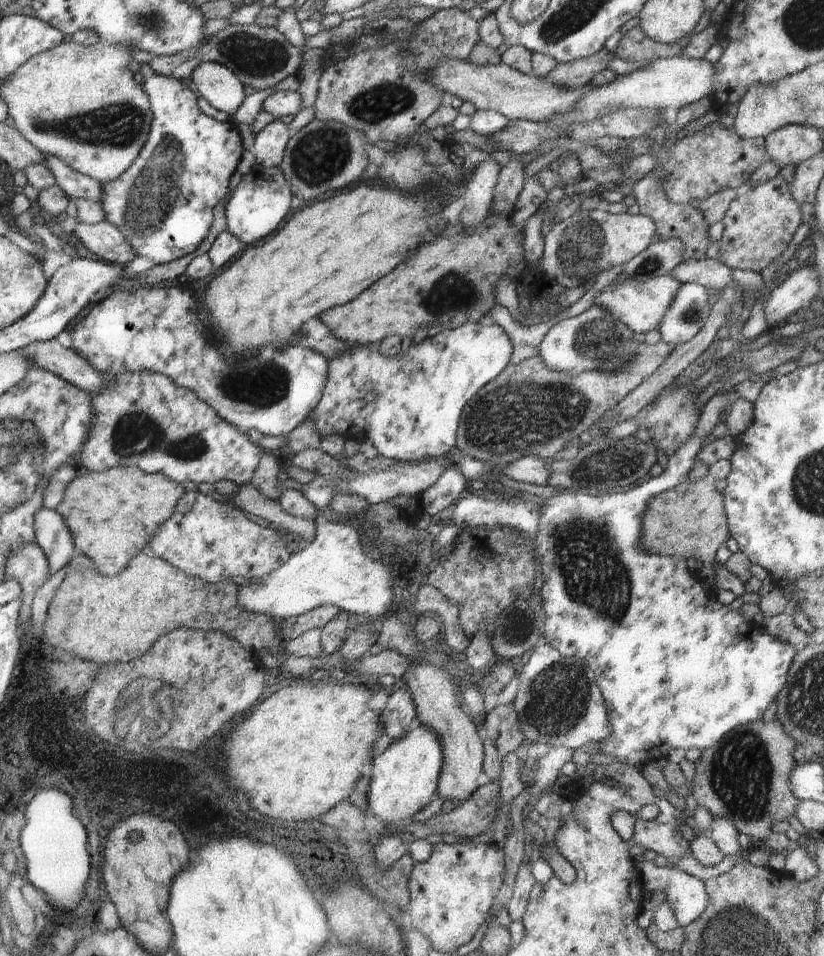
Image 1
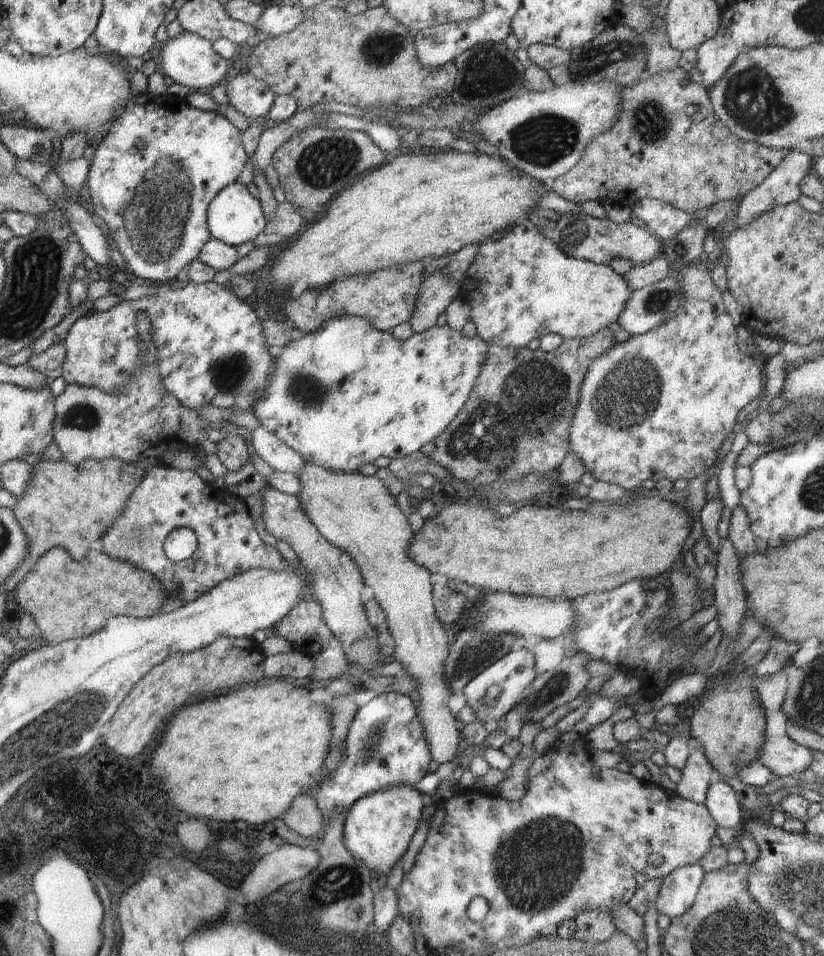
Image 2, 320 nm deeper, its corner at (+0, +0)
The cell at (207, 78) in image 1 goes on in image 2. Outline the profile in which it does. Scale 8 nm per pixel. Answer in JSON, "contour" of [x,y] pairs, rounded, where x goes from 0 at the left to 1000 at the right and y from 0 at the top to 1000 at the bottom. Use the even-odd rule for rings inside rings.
{"contour":[[[231,32],[201,40],[189,62],[199,73],[198,77],[206,79],[212,87],[228,90],[231,96],[254,95],[273,86],[274,75],[280,69],[280,65],[273,64],[260,54],[256,44]]]}

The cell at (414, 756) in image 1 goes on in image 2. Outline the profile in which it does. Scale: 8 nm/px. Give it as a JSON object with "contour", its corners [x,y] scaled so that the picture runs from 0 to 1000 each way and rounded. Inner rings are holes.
{"contour":[[[483,821],[439,834],[419,851],[416,882],[434,902],[450,910],[454,927],[460,926],[490,895],[517,839],[502,823]]]}

